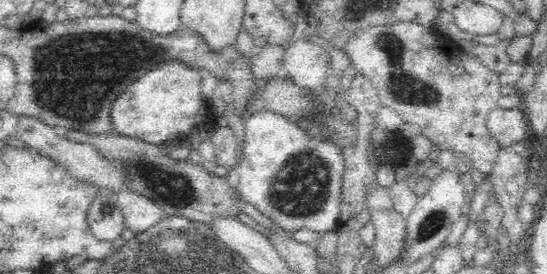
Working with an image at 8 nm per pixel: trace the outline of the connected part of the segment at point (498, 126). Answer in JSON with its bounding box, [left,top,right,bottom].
[485,108,529,147]

